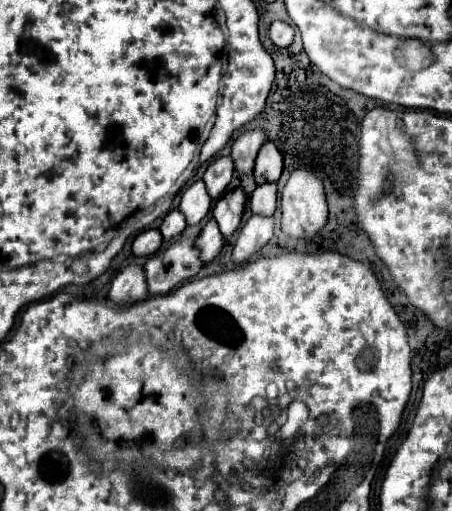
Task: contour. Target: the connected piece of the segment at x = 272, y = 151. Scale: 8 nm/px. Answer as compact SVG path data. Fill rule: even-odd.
M264 142L260 148L260 154L256 158L256 166L254 166L254 176L256 182L278 182L282 172L282 154L276 148L274 142Z

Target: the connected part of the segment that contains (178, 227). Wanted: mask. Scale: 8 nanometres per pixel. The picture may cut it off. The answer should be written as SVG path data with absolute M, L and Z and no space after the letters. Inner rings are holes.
M176 208L176 210L170 210L170 212L164 216L164 222L162 222L162 226L160 226L160 232L162 232L164 240L174 240L174 236L180 236L184 228L186 228L186 218L184 218L184 214Z

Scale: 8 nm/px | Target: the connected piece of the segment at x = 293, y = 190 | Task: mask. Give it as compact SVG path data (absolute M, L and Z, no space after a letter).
M296 168L282 190L282 232L290 238L314 238L326 224L328 206L322 180L308 168Z

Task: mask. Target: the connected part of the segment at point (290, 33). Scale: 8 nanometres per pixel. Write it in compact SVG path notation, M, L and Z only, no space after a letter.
M274 20L270 24L270 40L280 46L280 48L288 48L294 40L294 30L290 24L286 22L280 22L280 20Z

